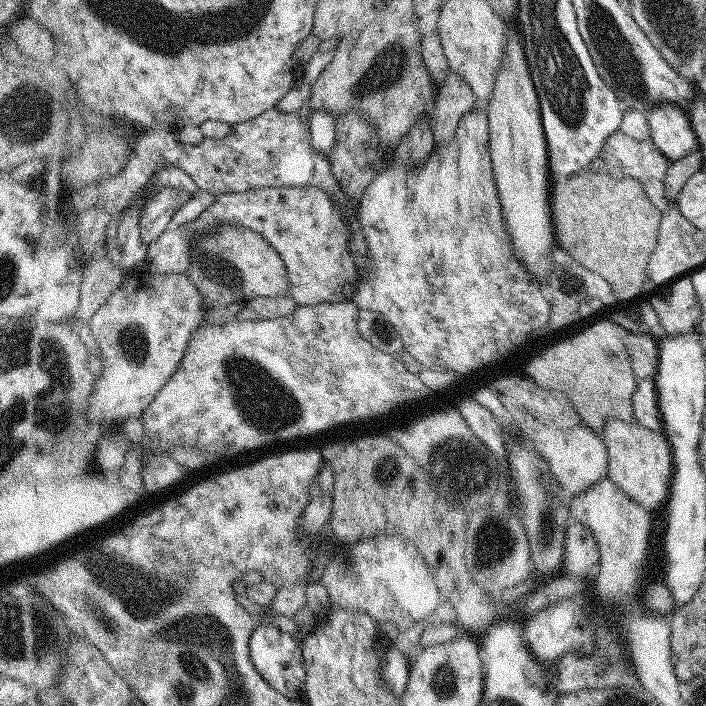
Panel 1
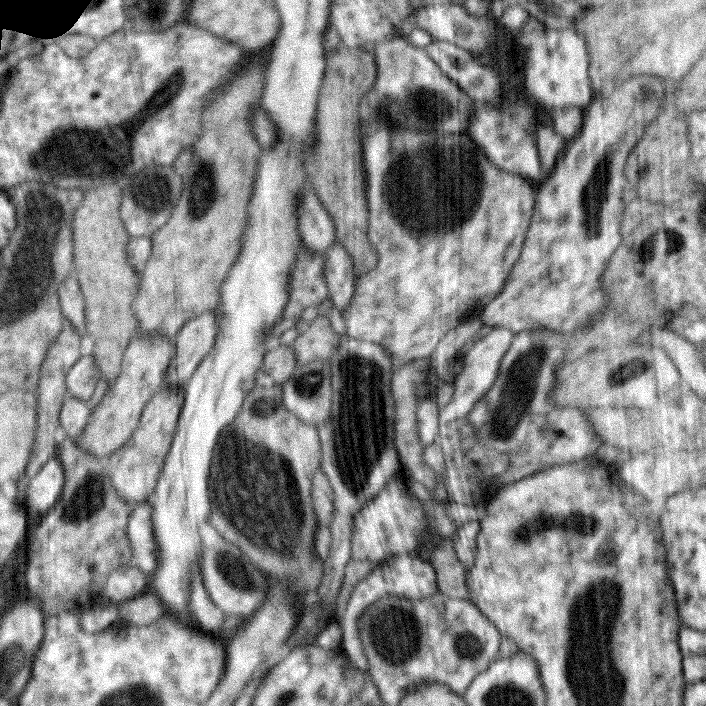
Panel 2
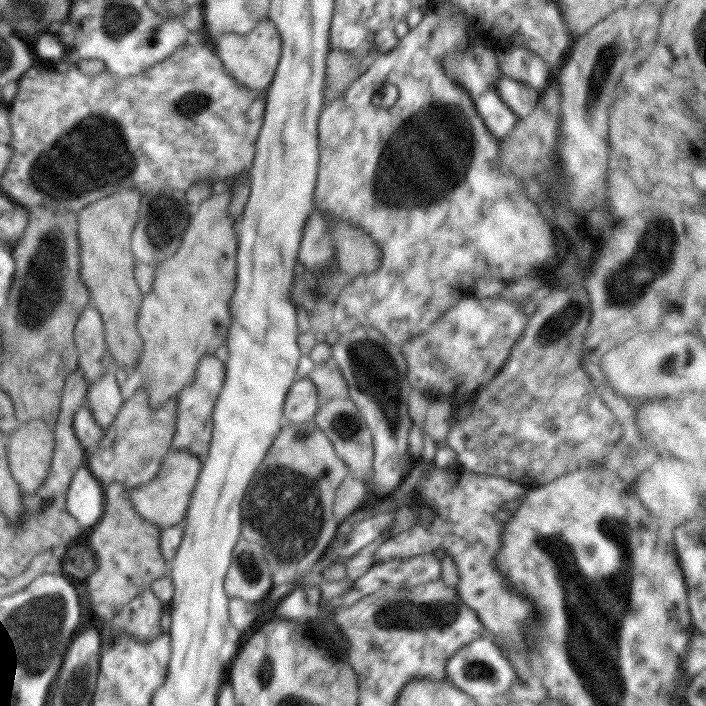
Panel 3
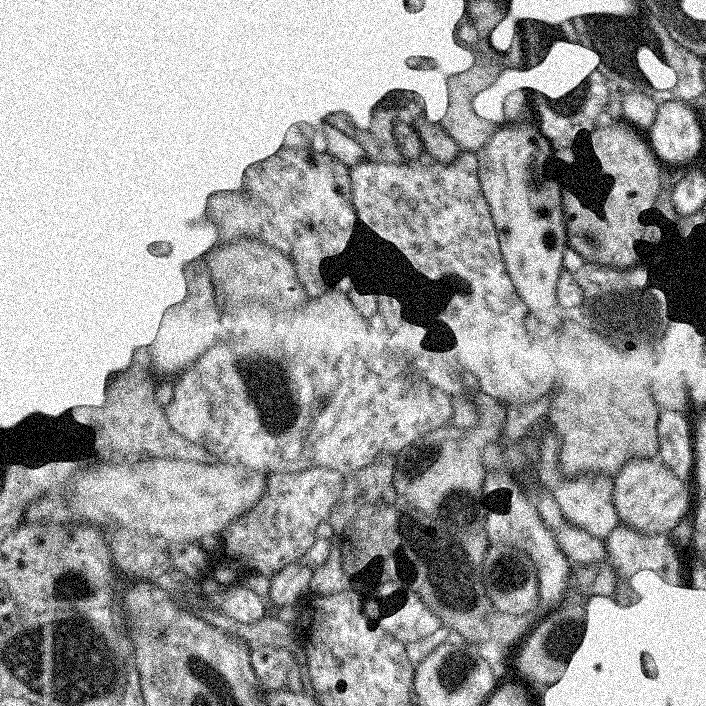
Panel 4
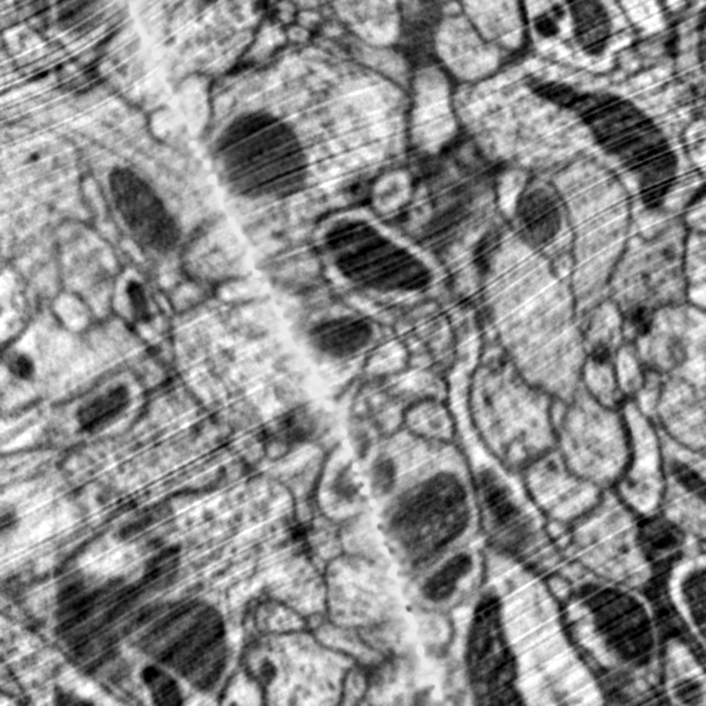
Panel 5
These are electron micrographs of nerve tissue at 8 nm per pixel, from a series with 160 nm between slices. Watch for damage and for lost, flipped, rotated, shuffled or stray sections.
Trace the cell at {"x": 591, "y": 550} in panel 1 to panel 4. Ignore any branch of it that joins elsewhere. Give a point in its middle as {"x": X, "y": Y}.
{"x": 596, "y": 579}

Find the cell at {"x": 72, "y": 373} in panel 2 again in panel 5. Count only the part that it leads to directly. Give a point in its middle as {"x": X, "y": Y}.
{"x": 601, "y": 378}

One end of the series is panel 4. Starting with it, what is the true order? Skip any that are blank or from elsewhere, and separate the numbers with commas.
4, 1, 5, 3, 2

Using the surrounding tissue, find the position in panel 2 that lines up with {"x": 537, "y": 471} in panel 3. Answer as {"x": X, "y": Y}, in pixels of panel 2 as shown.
{"x": 520, "y": 473}

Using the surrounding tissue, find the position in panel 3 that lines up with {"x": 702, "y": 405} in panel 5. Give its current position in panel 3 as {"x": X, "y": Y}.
{"x": 6, "y": 442}

